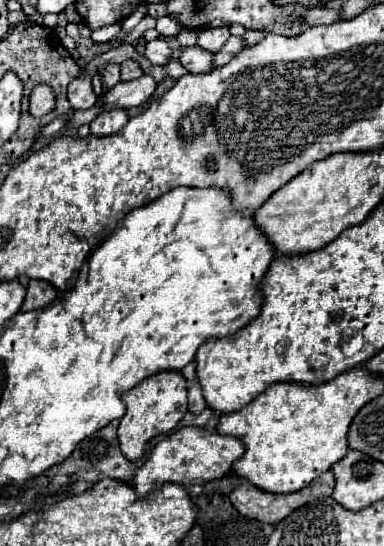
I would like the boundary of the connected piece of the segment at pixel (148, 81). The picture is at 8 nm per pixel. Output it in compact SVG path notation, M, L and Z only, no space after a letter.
M143 74L137 80L131 82L119 82L111 90L107 90L105 98L101 98L101 110L115 110L115 108L133 108L143 104L153 92L157 82L153 76Z

